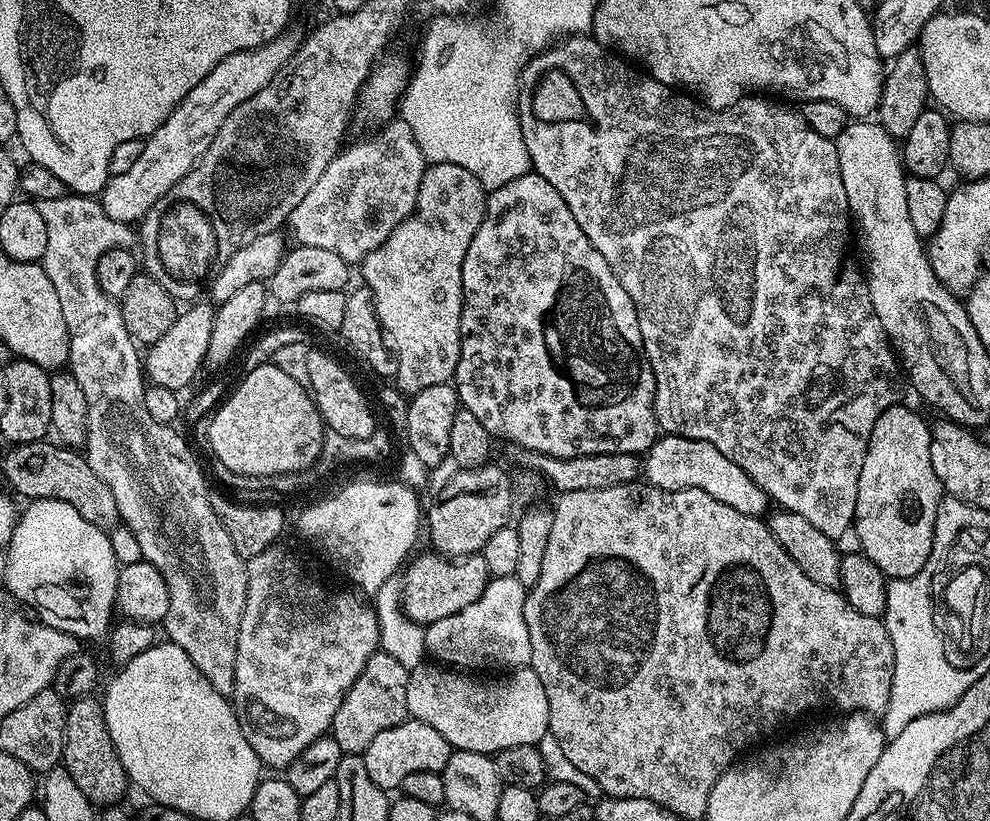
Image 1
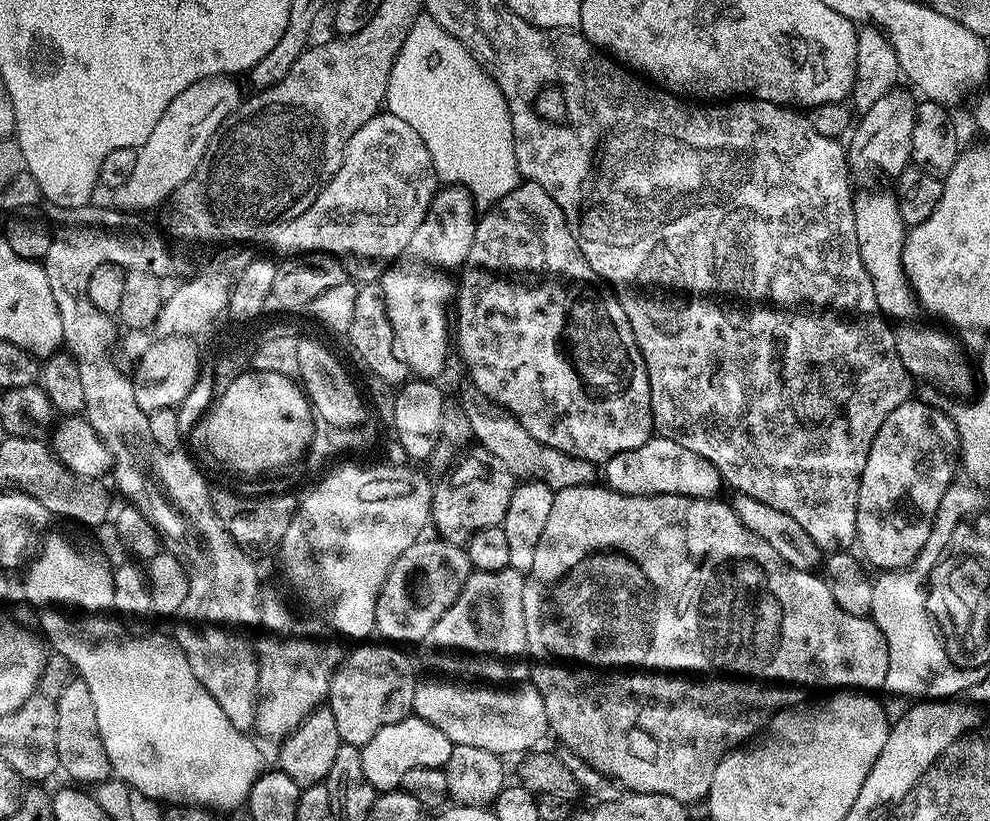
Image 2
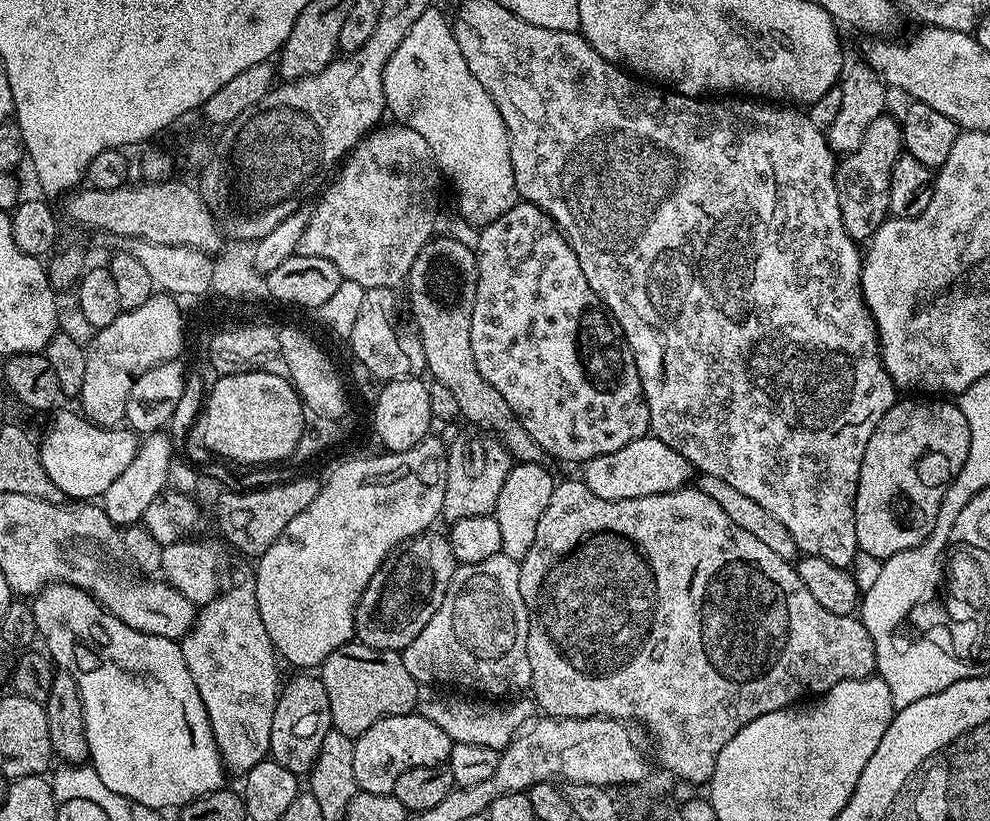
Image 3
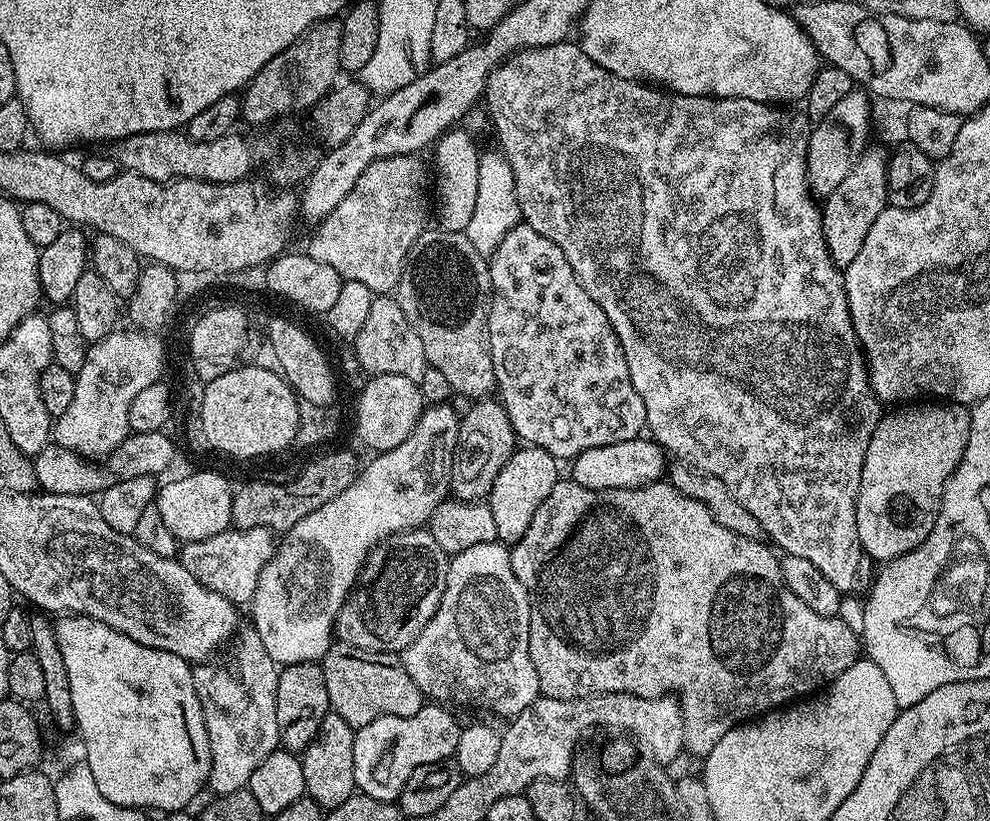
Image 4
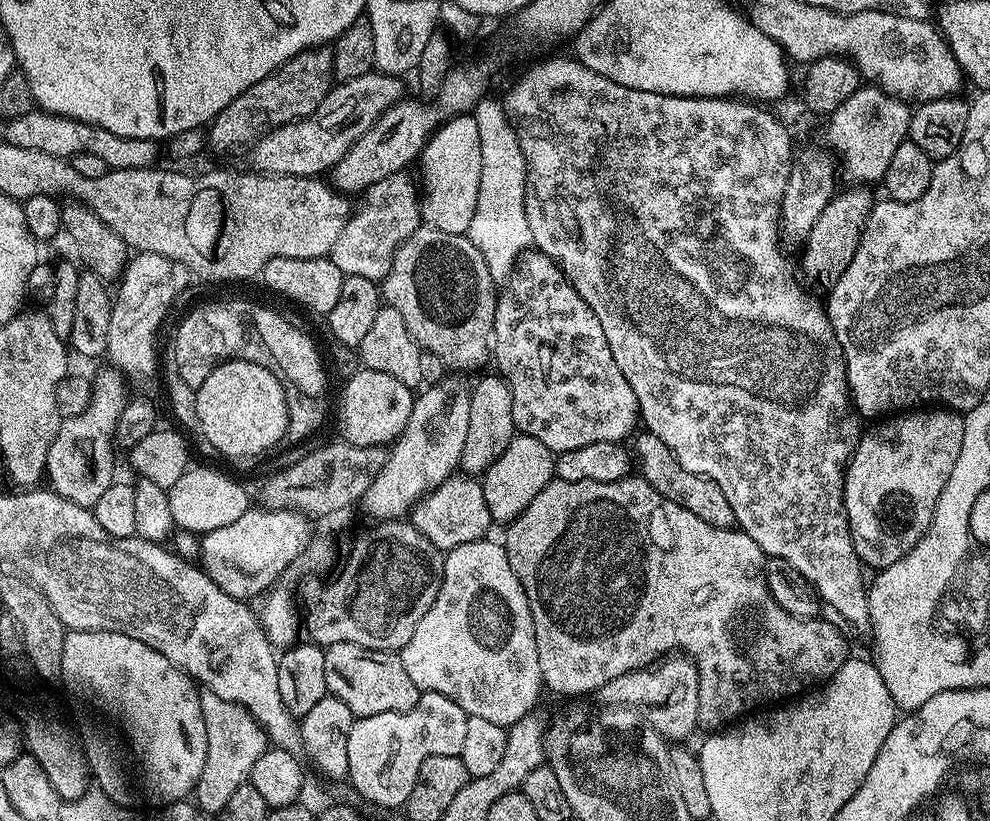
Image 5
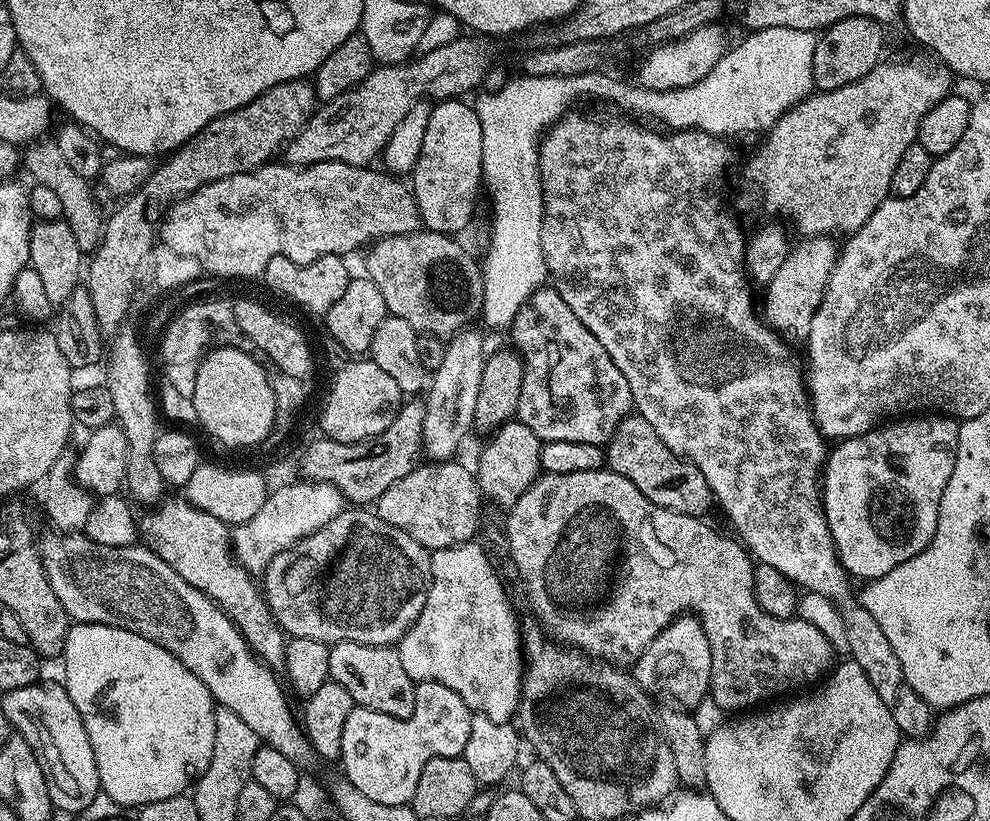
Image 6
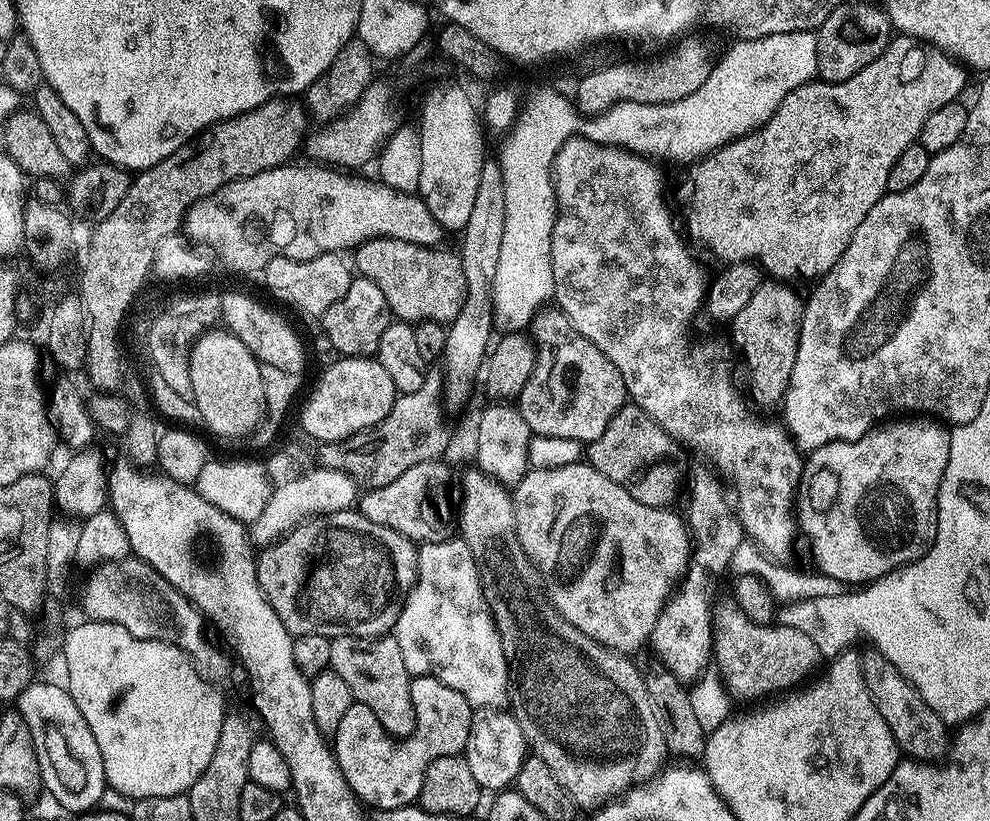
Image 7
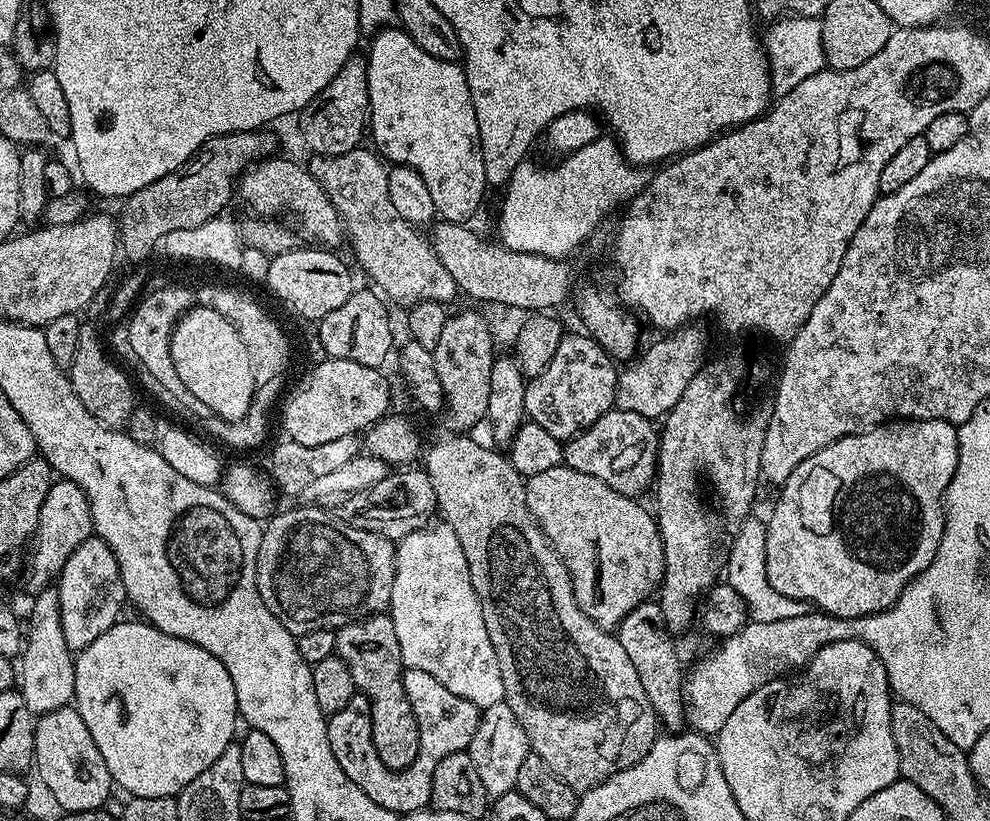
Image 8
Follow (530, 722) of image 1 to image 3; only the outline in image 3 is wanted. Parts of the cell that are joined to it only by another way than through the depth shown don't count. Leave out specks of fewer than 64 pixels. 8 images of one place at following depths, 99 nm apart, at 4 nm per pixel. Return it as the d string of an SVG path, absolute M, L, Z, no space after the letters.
M421 684L416 689L416 708L419 715L434 722L434 726L438 726L438 730L446 730L448 737L457 744L477 744L497 750L507 748L510 741L534 716L531 703L528 705L524 700L518 701L517 704L508 703L512 702L493 702L488 698L473 698L468 694L441 690L430 684Z

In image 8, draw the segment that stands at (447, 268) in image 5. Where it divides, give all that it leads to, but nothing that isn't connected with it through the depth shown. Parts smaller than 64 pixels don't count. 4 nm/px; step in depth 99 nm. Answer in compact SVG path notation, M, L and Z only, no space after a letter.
M361 146L337 156L313 155L312 161L307 161L306 164L308 173L324 187L324 192L330 198L332 205L340 211L340 219L344 221L347 239L349 241L352 239L352 252L356 255L361 270L373 280L371 283L393 305L396 303L411 306L423 300L447 305L448 300L458 296L454 278L450 278L450 270L446 270L446 266L442 266L438 254L432 248L429 237L425 233L423 236L420 233L423 231L417 225L406 222L402 218L402 214L398 214L394 202L390 202L389 169L382 163L381 157L371 147L369 148Z

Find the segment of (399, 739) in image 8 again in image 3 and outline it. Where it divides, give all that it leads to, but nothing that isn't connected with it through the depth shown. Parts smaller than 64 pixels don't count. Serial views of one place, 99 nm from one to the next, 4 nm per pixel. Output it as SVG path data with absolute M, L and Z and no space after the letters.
M359 642L343 644L319 665L318 675L330 698L332 727L347 736L361 736L374 722L387 716L407 716L416 708L416 679L412 677L410 670L406 670L403 655L400 652L391 652L389 648L371 648Z

